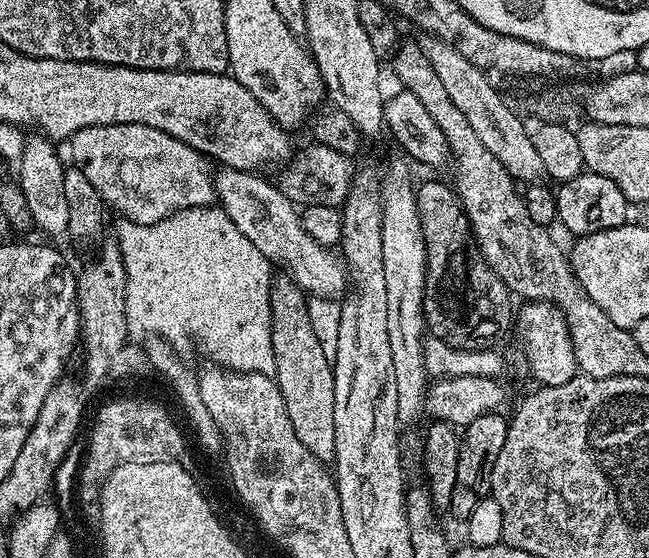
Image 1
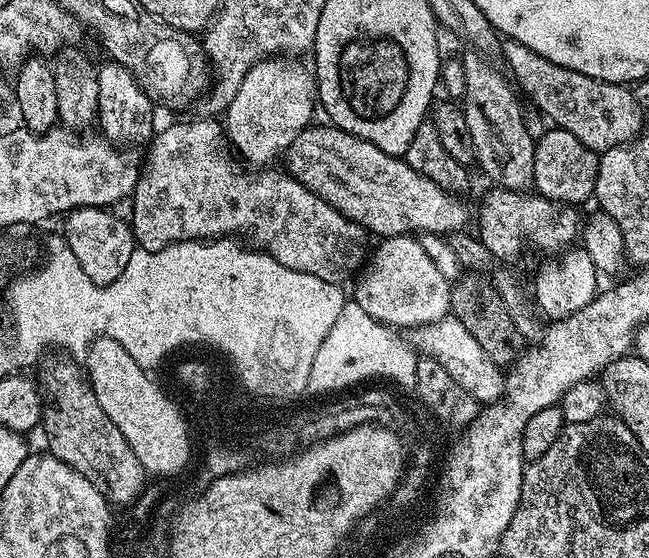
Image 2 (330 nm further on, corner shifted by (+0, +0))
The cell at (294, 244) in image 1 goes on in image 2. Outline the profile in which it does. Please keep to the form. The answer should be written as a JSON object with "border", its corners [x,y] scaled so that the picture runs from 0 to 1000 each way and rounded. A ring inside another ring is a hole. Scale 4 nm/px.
{"border":[[[692,563],[666,581],[636,586],[632,599],[639,629],[675,647],[692,667],[693,677],[700,677],[700,685],[706,685],[706,692],[727,708],[740,728],[758,724],[775,708],[778,668],[772,654],[753,642],[749,627],[743,627],[743,620],[737,620],[735,609],[724,600],[724,591],[718,591],[718,584],[712,584],[701,566]]]}

